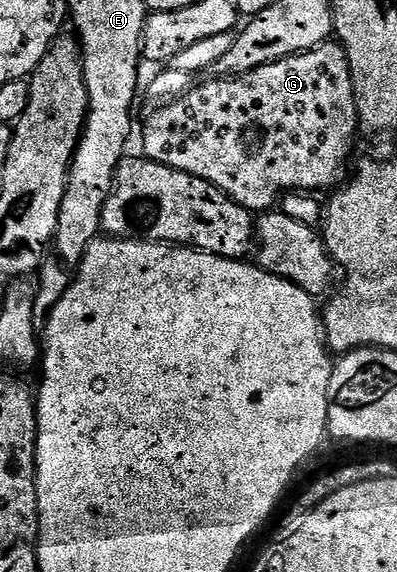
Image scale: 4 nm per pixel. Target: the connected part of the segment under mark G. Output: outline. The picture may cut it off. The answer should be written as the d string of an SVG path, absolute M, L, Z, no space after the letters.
M328 41L308 51L298 51L296 55L285 57L281 61L273 61L269 65L261 65L249 73L238 77L214 77L208 83L196 82L185 94L172 99L166 105L159 105L155 112L147 119L143 127L143 151L146 158L157 161L161 165L169 165L173 169L181 169L190 175L201 177L226 195L236 199L242 207L252 213L266 213L283 199L285 193L319 193L330 192L344 182L343 170L347 167L347 158L355 147L355 130L360 130L359 110L355 107L355 90L351 80L351 70L345 49L338 41Z

